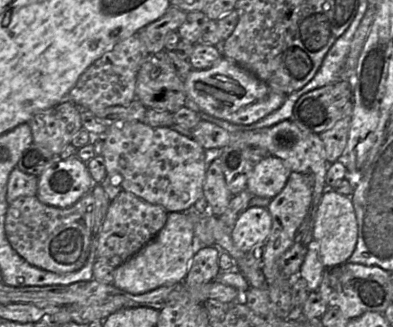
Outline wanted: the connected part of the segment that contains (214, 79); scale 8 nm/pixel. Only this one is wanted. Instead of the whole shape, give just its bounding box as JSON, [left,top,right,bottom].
[183,57,287,125]

